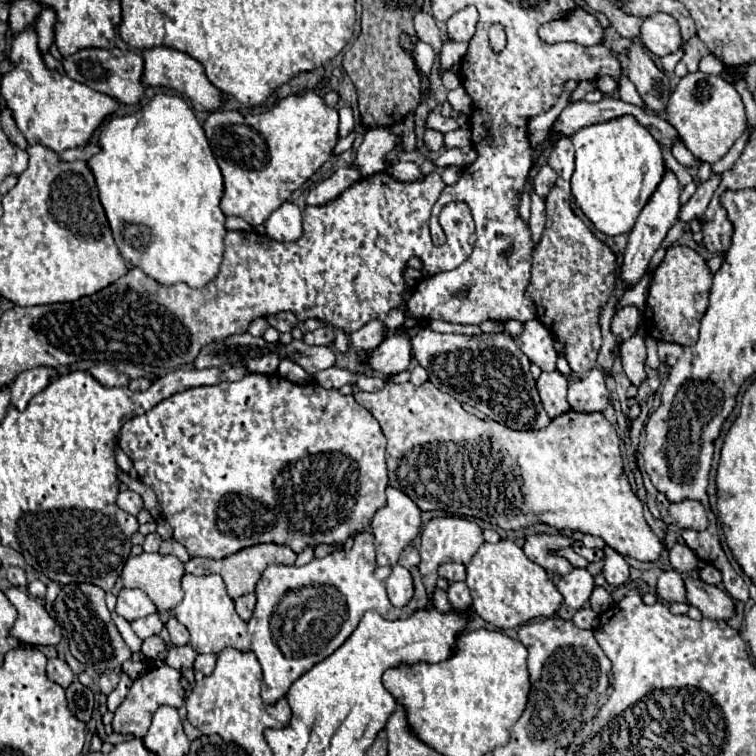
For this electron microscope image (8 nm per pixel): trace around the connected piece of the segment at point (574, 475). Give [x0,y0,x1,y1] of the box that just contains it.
[353,381,663,561]

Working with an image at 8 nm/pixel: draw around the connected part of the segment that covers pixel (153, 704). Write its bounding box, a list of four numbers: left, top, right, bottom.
[113,667,185,737]

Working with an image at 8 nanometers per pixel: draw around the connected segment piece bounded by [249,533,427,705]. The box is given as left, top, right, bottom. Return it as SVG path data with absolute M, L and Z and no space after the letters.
M357 533L349 551L333 551L327 557L313 559L303 567L269 565L257 583L257 605L253 617L249 619L251 651L263 667L263 703L277 703L287 695L295 679L339 649L355 631L365 611L375 609L385 619L405 619L413 615L413 611L423 609L427 605L427 593L421 583L419 561L421 555L413 545L409 545L399 557L399 565L409 567L415 579L415 597L403 609L389 603L385 581L391 567L379 567L375 563L371 533Z

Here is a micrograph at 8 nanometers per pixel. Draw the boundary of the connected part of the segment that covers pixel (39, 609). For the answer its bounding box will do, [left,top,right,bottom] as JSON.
[5,587,61,647]

